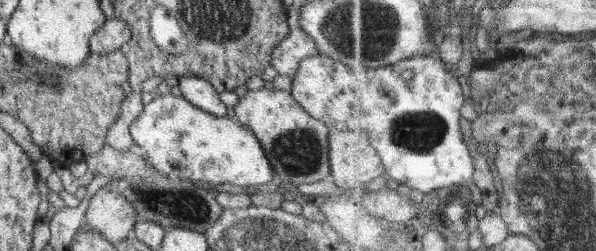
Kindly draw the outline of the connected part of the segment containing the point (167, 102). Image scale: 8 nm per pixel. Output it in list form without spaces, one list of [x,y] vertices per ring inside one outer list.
[[[171,92],[154,94],[153,100],[144,105],[142,114],[130,124],[130,134],[135,144],[143,150],[148,162],[169,178],[192,180],[192,183],[204,182],[210,187],[228,183],[236,186],[252,186],[252,184],[266,184],[276,179],[262,144],[255,138],[250,128],[234,118],[206,113],[205,110],[190,104],[184,97],[175,96]]]

